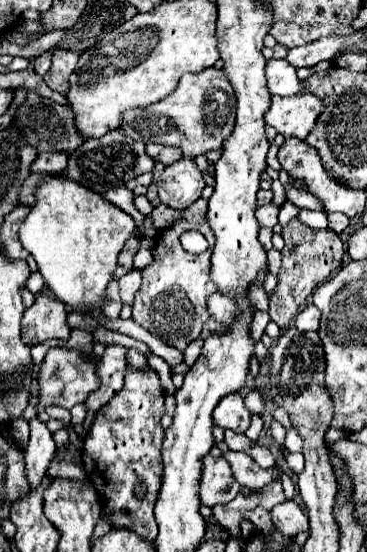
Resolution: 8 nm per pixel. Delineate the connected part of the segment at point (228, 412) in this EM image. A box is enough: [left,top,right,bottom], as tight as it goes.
[214,393,250,433]

